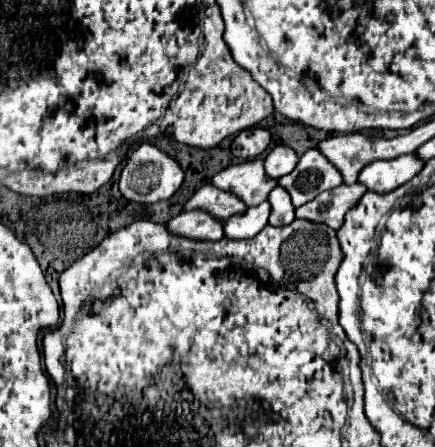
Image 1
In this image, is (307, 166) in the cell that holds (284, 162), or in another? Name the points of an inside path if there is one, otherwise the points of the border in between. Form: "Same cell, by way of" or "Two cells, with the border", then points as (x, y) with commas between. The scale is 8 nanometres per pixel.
Two cells, with the border (278, 180), (280, 180), (284, 175), (287, 175), (289, 172), (292, 172), (293, 168), (296, 168), (296, 165), (299, 161), (299, 156)

